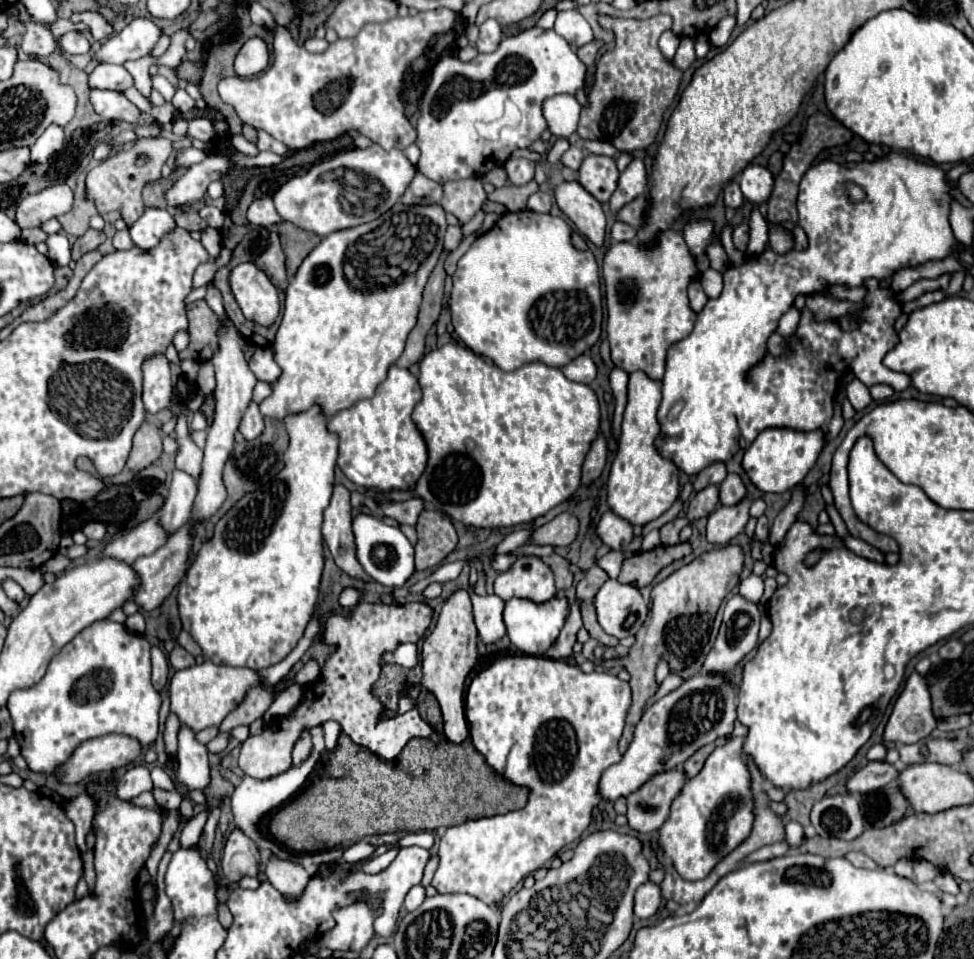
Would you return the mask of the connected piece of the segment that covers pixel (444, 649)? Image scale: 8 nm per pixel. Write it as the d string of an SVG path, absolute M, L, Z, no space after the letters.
M458 590L442 606L436 626L422 646L422 686L436 696L444 718L444 734L454 744L460 744L468 736L468 724L464 716L464 682L480 662L476 636L478 632L474 626L470 596L466 590Z

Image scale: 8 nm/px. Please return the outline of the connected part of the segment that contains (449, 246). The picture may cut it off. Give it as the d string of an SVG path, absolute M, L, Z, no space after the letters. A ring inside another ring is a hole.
M448 226L446 230L446 240L444 240L444 248L446 250L456 250L458 244L462 240L462 230L460 226Z

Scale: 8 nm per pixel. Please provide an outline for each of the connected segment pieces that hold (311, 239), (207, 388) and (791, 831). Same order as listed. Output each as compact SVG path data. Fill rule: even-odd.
M290 222L278 224L278 236L282 242L282 250L286 254L288 278L292 278L294 272L298 270L298 266L302 264L302 260L306 258L306 254L310 254L310 250L320 242L320 238L302 228L296 228Z
M201 362L198 372L198 388L204 394L212 394L216 388L216 378L212 362Z
M792 820L786 824L786 842L790 844L790 848L798 848L804 840L804 830L800 826L800 822Z

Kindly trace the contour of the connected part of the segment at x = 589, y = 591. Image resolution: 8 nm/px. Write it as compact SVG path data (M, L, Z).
M596 564L586 572L586 576L576 584L576 602L580 604L582 622L584 622L584 628L588 630L588 634L590 634L590 638L596 638L604 646L618 646L618 640L614 636L606 634L598 626L598 620L596 620L596 614L594 614L596 586L606 582L606 578L600 578L600 574L602 574L602 570L596 568Z

